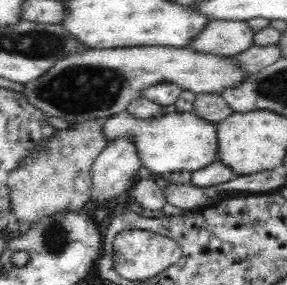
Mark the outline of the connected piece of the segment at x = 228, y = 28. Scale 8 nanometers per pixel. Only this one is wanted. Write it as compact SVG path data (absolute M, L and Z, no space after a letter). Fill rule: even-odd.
M212 20L187 44L187 49L203 54L231 57L251 48L253 30L246 22Z

